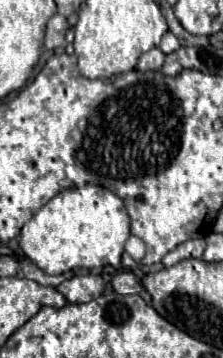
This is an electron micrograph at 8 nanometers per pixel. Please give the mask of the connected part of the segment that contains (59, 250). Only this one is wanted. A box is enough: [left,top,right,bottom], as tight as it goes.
[20,186,130,274]

